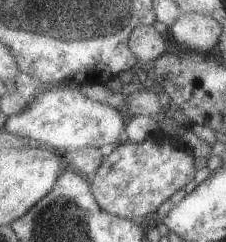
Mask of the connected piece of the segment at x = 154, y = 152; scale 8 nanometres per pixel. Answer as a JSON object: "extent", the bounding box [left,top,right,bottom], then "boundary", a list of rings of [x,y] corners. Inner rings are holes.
{"extent":[91,132,199,219],"boundary":[[[163,132],[151,136],[143,143],[128,140],[125,144],[120,144],[113,154],[104,161],[97,175],[91,178],[91,184],[97,201],[100,202],[105,211],[119,217],[132,219],[158,213],[165,202],[173,198],[182,188],[185,189],[189,182],[196,180],[199,171],[197,158],[192,154],[191,150],[186,148],[181,140]]]}

